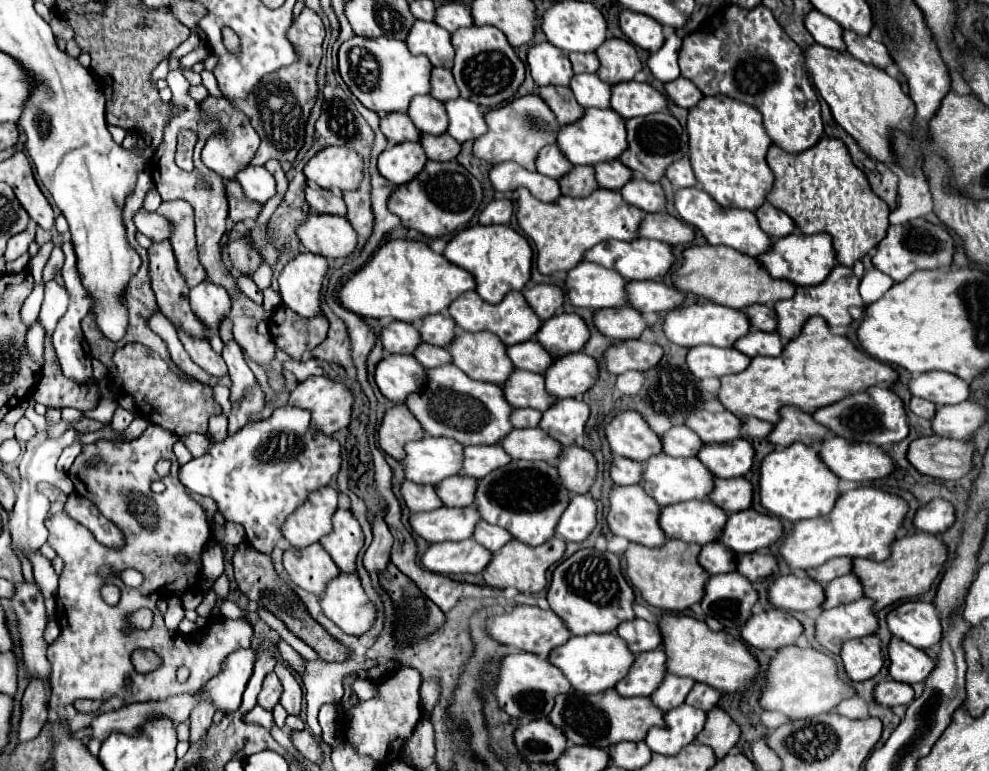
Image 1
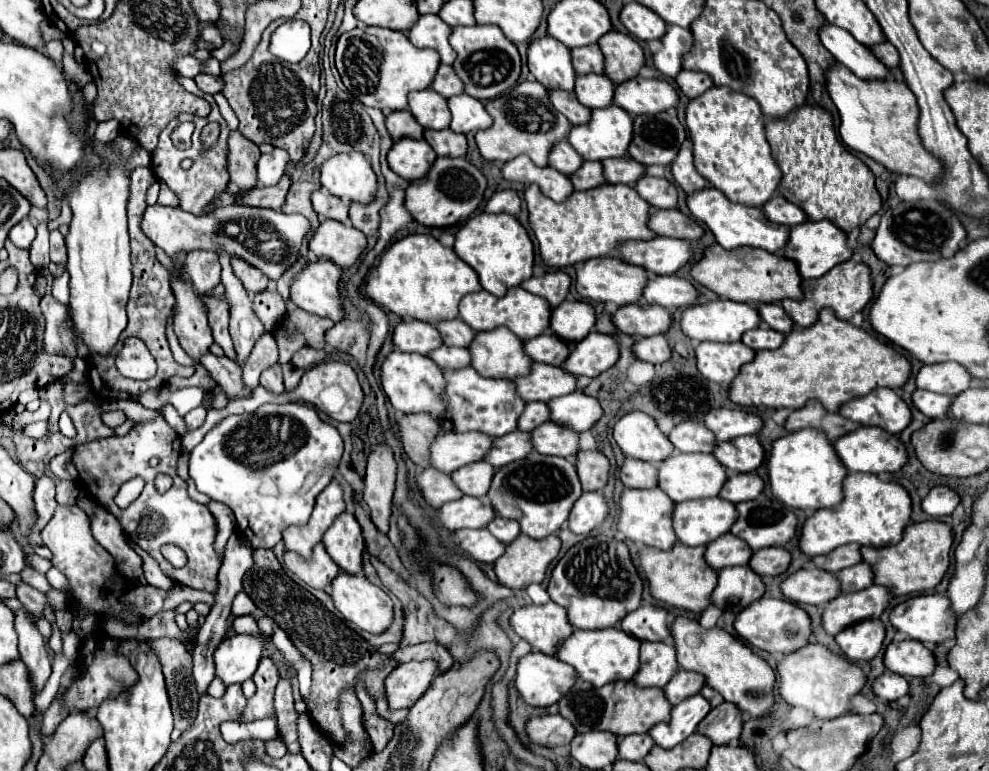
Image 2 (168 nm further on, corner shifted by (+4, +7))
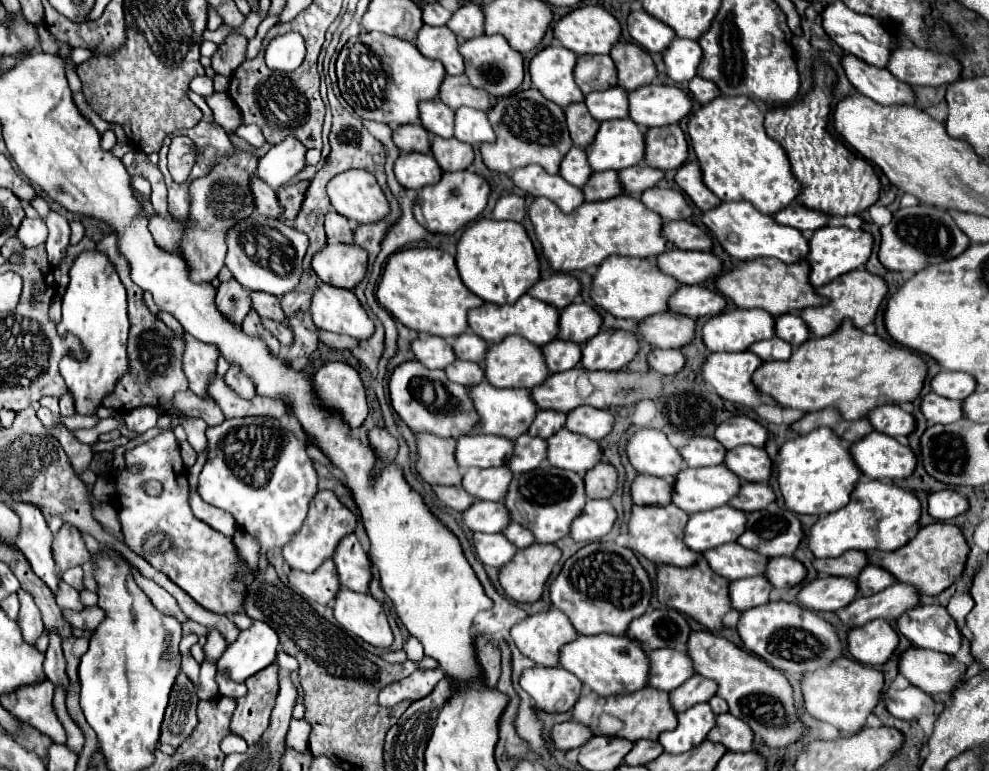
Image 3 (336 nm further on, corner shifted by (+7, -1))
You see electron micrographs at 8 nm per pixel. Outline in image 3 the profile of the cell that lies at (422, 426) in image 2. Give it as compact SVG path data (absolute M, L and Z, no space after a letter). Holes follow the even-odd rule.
M417 434L417 472L431 486L457 486L463 476L455 460L455 440L443 440L433 434Z

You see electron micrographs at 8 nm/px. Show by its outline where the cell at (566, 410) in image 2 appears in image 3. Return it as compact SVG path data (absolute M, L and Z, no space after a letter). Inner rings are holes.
M579 406L567 414L565 428L589 436L591 440L601 440L613 430L615 418L609 410L599 410L591 406Z

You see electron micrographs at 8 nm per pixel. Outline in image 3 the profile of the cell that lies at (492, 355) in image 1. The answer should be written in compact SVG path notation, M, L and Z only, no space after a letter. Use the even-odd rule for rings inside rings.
M511 336L499 342L499 346L491 346L485 358L485 378L497 388L535 388L543 384L549 376L549 368L545 364L543 352L539 346L533 346L525 338Z

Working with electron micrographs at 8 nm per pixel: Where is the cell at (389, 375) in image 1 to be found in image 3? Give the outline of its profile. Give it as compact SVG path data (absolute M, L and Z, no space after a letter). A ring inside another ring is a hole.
M419 360L403 362L395 368L389 378L389 392L395 412L415 434L429 432L439 438L459 438L479 424L479 414L469 398L469 390L451 382L443 370L429 370L419 364Z

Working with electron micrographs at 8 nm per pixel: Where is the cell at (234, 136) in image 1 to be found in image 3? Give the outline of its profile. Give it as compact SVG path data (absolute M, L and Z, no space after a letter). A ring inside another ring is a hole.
M253 176L251 190L253 190L255 206L257 206L257 212L259 212L259 214L263 214L263 216L267 216L267 218L283 220L283 218L281 218L283 208L281 208L281 204L277 202L277 194L273 192L271 186L267 186L263 180L259 180L257 176Z

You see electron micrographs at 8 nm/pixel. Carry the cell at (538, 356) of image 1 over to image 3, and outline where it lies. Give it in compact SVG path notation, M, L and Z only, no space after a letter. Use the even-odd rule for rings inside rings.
M553 340L547 346L543 346L543 354L547 360L547 366L551 372L563 372L569 368L575 368L581 360L581 344L575 344L571 340Z

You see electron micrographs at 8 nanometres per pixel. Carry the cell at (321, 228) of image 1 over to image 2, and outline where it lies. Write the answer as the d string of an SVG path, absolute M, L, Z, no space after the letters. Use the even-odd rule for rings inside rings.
M324 220L308 240L310 252L318 258L328 258L334 264L348 268L366 248L366 236L354 226L346 226L338 220Z

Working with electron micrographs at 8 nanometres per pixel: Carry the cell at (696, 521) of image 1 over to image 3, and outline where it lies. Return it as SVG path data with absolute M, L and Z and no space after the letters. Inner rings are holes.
M721 506L689 516L685 544L695 552L707 552L727 542L735 542L747 526L747 514L733 506Z

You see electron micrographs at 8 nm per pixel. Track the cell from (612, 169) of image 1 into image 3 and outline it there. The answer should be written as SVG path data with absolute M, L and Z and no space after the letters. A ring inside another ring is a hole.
M639 164L639 166L633 166L633 168L621 170L619 178L621 178L625 192L631 194L631 196L637 196L639 192L643 194L647 188L657 186L665 178L665 172L651 168L647 164Z

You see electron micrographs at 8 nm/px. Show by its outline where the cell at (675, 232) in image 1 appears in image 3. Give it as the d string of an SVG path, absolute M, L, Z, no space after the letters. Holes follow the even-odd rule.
M689 220L665 222L663 234L681 250L711 250L713 236Z

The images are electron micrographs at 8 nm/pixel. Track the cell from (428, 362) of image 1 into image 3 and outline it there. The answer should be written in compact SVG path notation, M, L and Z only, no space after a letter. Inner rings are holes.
M455 360L451 366L445 368L445 372L447 372L447 378L463 386L475 386L485 380L485 372L481 370L481 366L465 360Z

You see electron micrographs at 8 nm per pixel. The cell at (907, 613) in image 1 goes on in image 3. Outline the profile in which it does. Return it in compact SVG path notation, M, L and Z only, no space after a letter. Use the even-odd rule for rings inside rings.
M937 604L917 606L905 612L897 620L897 628L913 642L913 646L949 656L957 654L963 642L963 634L959 632L955 620L949 616L947 608Z

